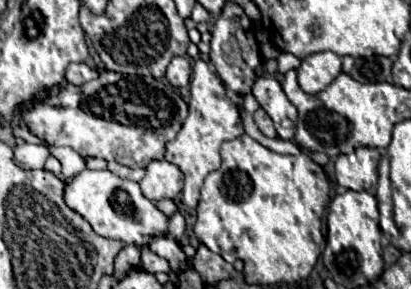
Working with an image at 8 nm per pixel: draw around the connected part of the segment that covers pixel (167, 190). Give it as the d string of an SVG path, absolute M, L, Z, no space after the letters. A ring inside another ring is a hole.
M153 160L145 166L145 176L139 182L145 196L153 202L161 198L175 198L183 188L183 172L167 160Z

